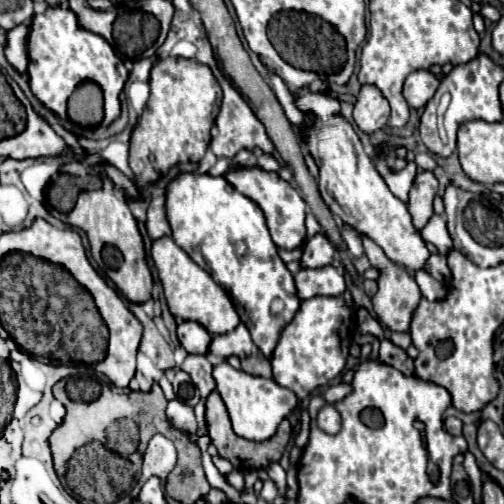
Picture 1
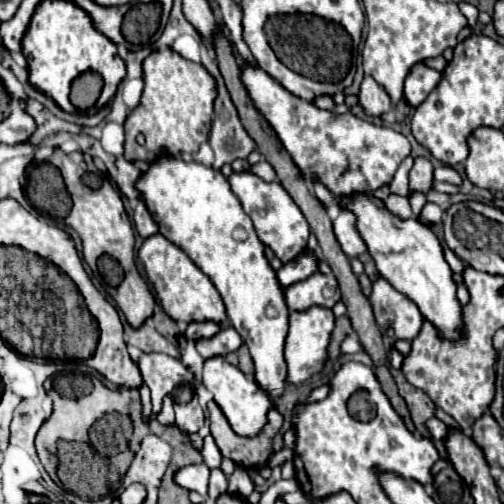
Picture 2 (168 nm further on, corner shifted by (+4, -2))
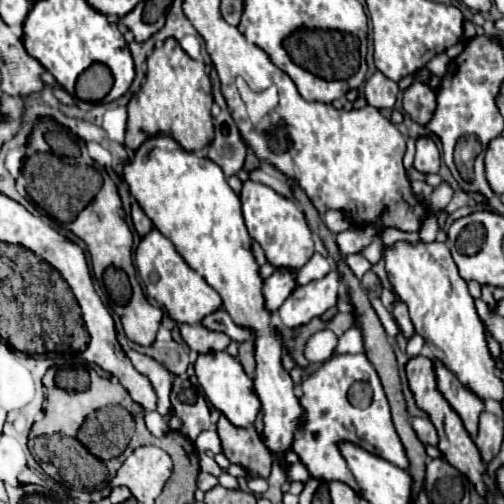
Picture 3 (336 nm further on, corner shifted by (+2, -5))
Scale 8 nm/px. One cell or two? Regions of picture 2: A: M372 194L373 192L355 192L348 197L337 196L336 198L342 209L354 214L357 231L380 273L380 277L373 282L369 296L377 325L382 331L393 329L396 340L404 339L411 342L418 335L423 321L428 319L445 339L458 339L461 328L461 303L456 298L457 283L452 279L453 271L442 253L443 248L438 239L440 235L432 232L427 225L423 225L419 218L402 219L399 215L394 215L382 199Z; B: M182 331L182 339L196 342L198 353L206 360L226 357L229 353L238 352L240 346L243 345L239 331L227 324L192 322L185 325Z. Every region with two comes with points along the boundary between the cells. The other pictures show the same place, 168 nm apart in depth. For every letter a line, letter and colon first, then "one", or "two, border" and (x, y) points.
A: two, border (380, 276), (383, 276), (395, 288), (403, 292), (416, 305), (419, 312), (425, 318)
B: two, border (222, 325), (211, 337), (199, 338), (194, 341)

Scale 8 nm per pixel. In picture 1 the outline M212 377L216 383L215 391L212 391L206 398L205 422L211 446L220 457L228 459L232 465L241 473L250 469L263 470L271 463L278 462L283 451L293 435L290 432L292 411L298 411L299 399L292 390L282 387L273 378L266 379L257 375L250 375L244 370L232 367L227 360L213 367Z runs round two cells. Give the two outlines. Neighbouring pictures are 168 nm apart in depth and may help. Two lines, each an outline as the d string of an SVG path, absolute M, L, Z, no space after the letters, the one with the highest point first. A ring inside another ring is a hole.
M227 360L213 367L212 377L216 383L215 391L222 397L230 416L234 433L245 440L267 441L276 434L284 418L290 418L292 411L298 411L298 396L273 378L250 375L244 370L235 369Z
M212 391L212 393L208 395L205 404L205 425L208 430L209 438L212 440L212 449L214 449L220 457L228 459L238 471L243 473L250 471L250 469L266 470L271 463L278 462L279 459L281 459L282 453L285 451L287 445L289 445L289 440L293 435L293 431L290 432L290 422L292 419L284 418L276 430L276 434L267 441L249 441L234 433L224 401L222 401L222 397L220 397L217 391Z

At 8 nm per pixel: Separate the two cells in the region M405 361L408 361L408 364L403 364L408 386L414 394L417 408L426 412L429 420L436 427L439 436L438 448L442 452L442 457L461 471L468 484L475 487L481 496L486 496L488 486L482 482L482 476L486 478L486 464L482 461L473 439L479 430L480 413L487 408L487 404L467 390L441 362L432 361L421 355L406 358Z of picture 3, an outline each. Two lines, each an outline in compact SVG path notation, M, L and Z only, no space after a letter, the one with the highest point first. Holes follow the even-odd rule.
M421 355L406 358L405 361L408 361L408 364L403 364L406 369L405 373L408 378L408 386L412 394L414 394L413 396L417 408L426 412L429 420L432 421L432 424L436 427L439 436L438 448L440 452L442 452L442 457L444 457L450 465L454 466L454 468L461 471L462 475L465 475L468 480L468 484L475 487L481 496L486 496L488 494L488 486L482 482L482 476L486 478L486 464L482 461L480 451L472 437L469 436L468 431L464 428L460 416L458 416L458 413L448 404L446 398L444 398L444 395L438 388L434 369L435 361Z
M435 361L434 369L440 392L444 395L448 404L452 406L452 409L460 416L469 436L475 439L479 430L480 413L487 408L487 404L480 400L476 394L467 390L441 362Z

